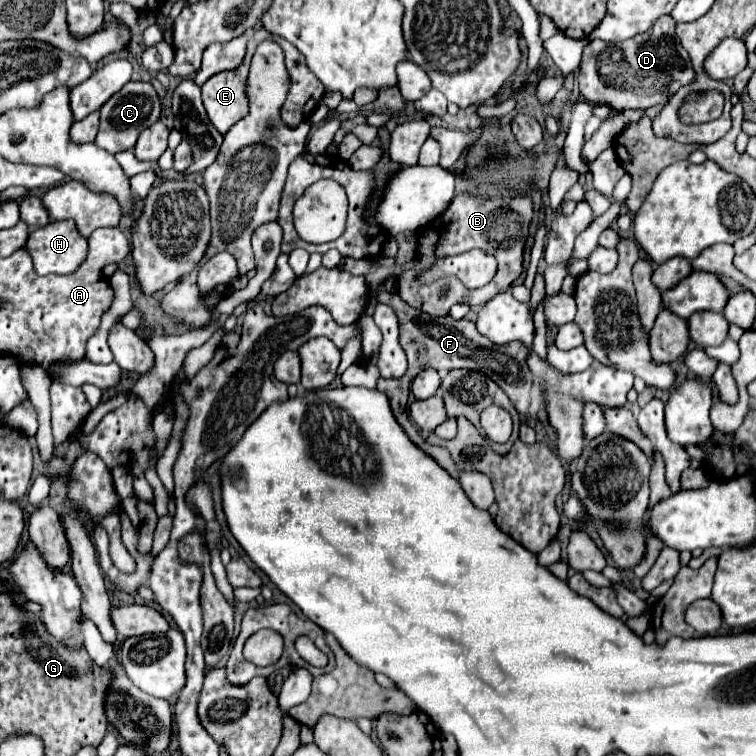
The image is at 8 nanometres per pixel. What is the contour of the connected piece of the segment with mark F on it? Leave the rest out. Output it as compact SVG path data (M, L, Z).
M382 289L382 293L378 295L380 303L390 305L398 319L400 319L400 345L406 351L408 357L408 371L404 377L400 379L378 379L378 389L382 393L388 395L390 399L390 407L392 413L396 417L396 421L402 425L402 429L406 431L406 435L422 449L426 451L430 457L434 457L438 461L438 465L442 465L452 477L456 477L456 465L450 457L450 453L442 447L432 447L428 445L420 435L416 425L410 421L408 413L406 413L406 399L408 399L408 385L410 381L426 367L436 369L436 371L450 371L450 369L474 369L480 371L484 375L488 375L494 383L498 383L498 387L502 387L502 391L510 397L510 401L514 403L514 407L518 409L518 413L528 419L528 407L530 407L530 391L532 391L532 373L526 367L526 357L530 355L530 349L526 349L520 341L510 341L510 345L494 345L488 337L482 337L474 325L474 321L470 319L452 319L450 315L446 317L430 317L414 307L410 307L408 303L404 303L400 299L400 295L388 293L386 289Z

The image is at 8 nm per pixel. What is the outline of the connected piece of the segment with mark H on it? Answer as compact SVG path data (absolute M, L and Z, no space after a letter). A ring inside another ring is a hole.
M52 221L42 229L32 229L26 251L38 275L70 275L86 259L88 241L76 231L76 223Z

